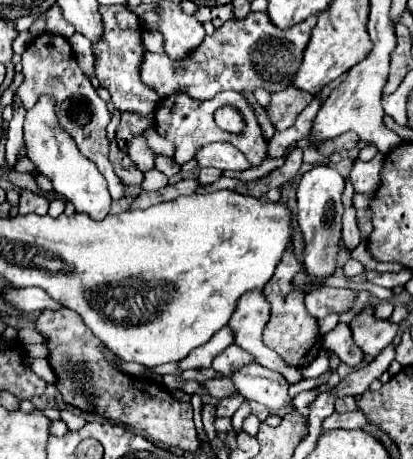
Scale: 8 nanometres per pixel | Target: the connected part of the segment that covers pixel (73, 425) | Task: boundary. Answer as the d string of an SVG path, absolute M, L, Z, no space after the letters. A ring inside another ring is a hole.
M61 410L60 417L66 423L68 429L73 432L79 430L79 428L82 428L86 423L83 416L75 415L69 410Z

